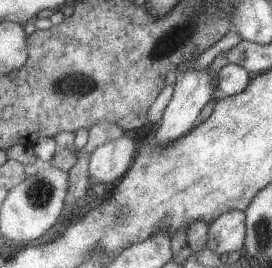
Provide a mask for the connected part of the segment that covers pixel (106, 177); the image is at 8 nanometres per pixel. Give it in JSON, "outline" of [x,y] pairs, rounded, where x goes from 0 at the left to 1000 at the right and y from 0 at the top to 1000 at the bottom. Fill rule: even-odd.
{"outline":[[[467,507],[357,545],[324,586],[324,668],[335,687],[426,679],[496,593],[496,530]]]}

